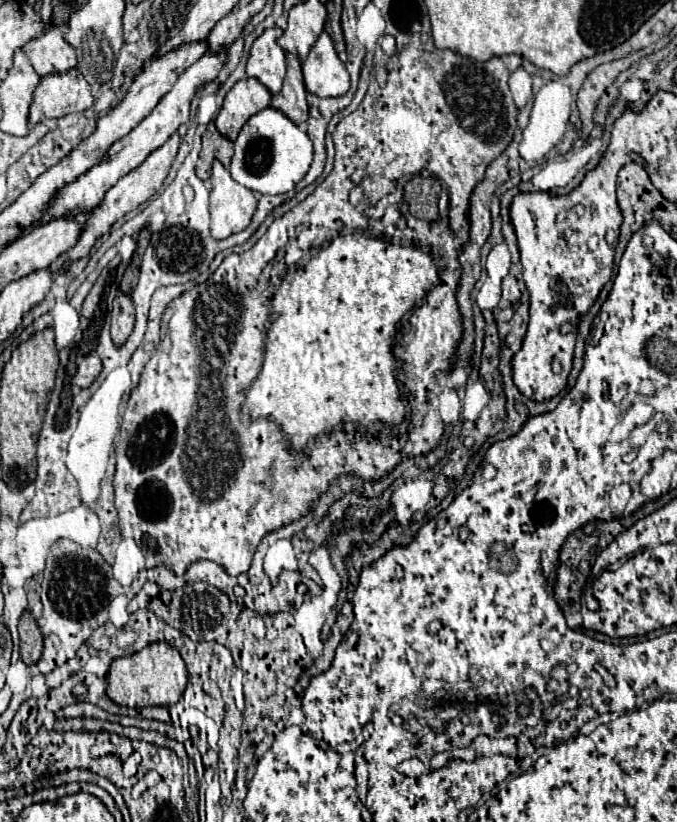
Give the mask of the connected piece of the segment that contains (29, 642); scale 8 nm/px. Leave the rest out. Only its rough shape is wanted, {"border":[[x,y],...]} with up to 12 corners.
{"border":[[31,611],[21,615],[21,659],[41,659],[41,635]]}

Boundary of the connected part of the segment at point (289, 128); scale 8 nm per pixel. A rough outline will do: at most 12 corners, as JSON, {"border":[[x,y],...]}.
{"border":[[281,111],[253,115],[231,177],[281,195],[305,177],[313,145]]}

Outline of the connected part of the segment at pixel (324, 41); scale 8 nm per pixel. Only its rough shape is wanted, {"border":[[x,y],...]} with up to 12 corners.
{"border":[[327,33],[303,61],[317,97],[349,91],[349,73]]}

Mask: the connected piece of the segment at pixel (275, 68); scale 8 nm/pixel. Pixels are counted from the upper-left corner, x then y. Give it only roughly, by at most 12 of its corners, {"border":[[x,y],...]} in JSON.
{"border":[[267,29],[251,47],[247,77],[271,95],[281,91],[281,29]]}

